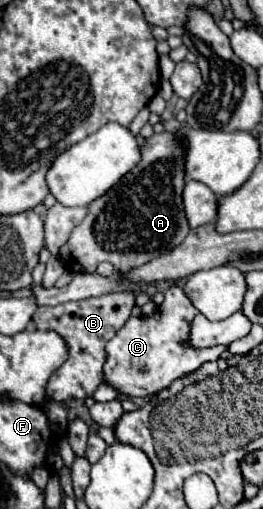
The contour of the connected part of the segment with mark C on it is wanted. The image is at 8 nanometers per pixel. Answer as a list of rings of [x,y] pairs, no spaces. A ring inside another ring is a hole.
[[[177,285],[165,291],[165,301],[151,317],[131,317],[115,337],[105,345],[107,361],[103,365],[103,379],[107,385],[127,397],[151,397],[167,389],[175,379],[199,369],[207,361],[219,359],[227,347],[197,349],[187,345],[191,321],[199,311],[189,301],[185,291]]]

